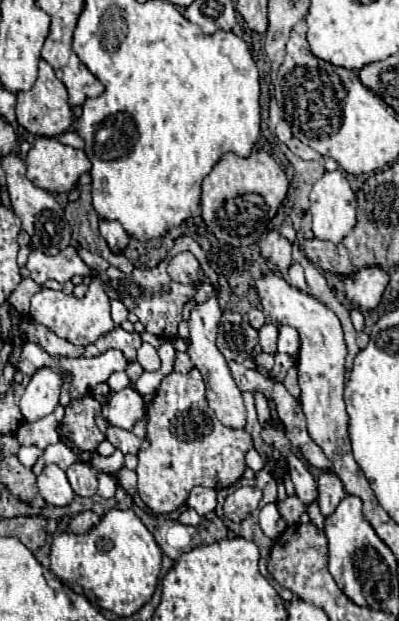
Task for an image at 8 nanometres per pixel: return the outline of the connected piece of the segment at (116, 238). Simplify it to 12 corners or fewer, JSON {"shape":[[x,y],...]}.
{"shape":[[100,220],[100,234],[120,254],[130,242],[118,222]]}

